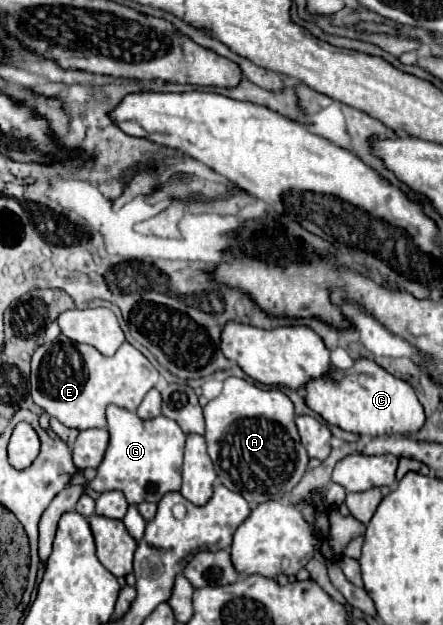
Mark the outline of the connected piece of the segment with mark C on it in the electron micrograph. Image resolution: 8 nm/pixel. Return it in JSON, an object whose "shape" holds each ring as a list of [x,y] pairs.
{"shape":[[[357,359],[349,371],[329,371],[325,377],[305,383],[305,405],[319,413],[329,425],[359,435],[405,435],[425,423],[423,407],[409,383],[393,377],[375,361]]]}

